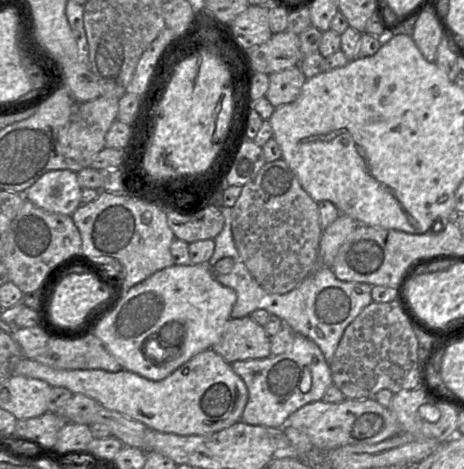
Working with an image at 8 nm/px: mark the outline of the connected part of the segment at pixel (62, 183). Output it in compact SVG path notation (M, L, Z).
M51 170L43 174L24 197L48 212L71 215L81 205L83 188L71 170Z

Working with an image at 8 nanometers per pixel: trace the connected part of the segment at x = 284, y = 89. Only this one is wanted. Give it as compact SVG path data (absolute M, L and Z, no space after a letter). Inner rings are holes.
M299 65L272 73L265 97L275 108L291 103L300 95L306 79Z

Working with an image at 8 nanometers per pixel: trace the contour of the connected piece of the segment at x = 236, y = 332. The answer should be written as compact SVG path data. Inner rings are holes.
M250 316L231 318L219 341L211 349L219 354L228 363L243 360L262 359L271 356L271 342L264 327L256 323Z

